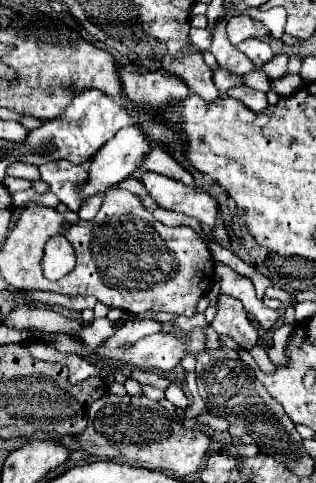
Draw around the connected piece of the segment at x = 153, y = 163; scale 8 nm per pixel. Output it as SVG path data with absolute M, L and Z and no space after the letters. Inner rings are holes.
M153 147L151 153L145 155L145 161L141 161L141 169L153 171L159 175L165 175L175 181L183 181L189 187L195 187L195 179L189 171L185 171L163 147Z

